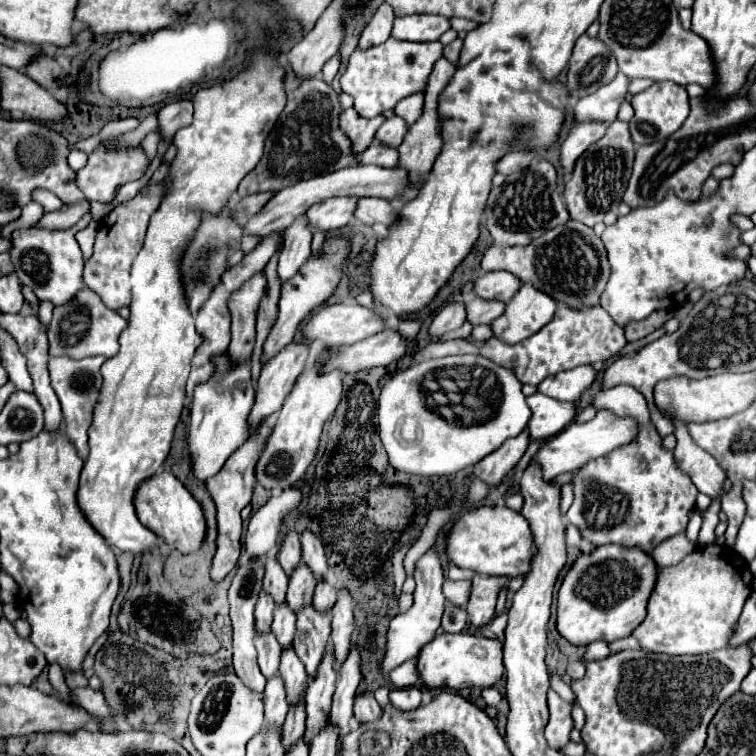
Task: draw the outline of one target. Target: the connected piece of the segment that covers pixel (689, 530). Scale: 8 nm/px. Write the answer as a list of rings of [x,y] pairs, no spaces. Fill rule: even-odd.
[[[693,509],[689,513],[689,523],[686,528],[686,535],[690,541],[693,541],[697,547],[700,547],[698,542],[698,534],[702,524],[702,517],[698,509]]]

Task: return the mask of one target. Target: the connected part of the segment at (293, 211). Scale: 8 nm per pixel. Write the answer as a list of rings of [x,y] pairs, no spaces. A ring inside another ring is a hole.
[[[375,165],[345,167],[345,169],[339,169],[335,173],[313,177],[307,181],[299,181],[295,185],[289,185],[289,187],[277,191],[259,213],[255,213],[253,217],[249,217],[247,223],[243,223],[243,235],[257,235],[259,239],[263,239],[275,231],[283,231],[299,215],[303,215],[311,205],[325,201],[329,197],[381,197],[387,201],[405,203],[405,201],[411,201],[415,197],[415,193],[419,191],[421,185],[423,185],[423,181],[409,185],[405,169],[383,169],[383,167],[375,167]]]

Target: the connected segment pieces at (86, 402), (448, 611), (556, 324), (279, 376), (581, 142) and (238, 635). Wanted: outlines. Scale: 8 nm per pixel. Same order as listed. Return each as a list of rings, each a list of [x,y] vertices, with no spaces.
[[[51,357],[49,359],[49,373],[51,373],[51,385],[61,401],[61,409],[65,411],[65,433],[67,437],[75,443],[77,453],[81,455],[81,459],[87,457],[87,429],[91,425],[91,417],[93,417],[93,407],[95,407],[95,399],[99,395],[101,389],[101,365],[103,365],[105,357],[83,357],[83,359],[73,359],[73,357]]]
[[[445,603],[445,613],[443,613],[443,629],[447,633],[459,633],[467,625],[467,613],[463,607],[457,607],[453,603]]]
[[[559,305],[553,319],[539,333],[535,333],[533,337],[529,337],[527,341],[523,341],[519,345],[507,345],[503,341],[497,341],[497,337],[491,337],[485,343],[471,343],[467,339],[455,339],[455,341],[447,341],[447,343],[431,341],[425,349],[421,349],[415,355],[415,361],[435,359],[435,357],[443,357],[443,355],[475,353],[475,355],[487,357],[489,361],[493,361],[505,369],[511,369],[521,383],[539,385],[545,377],[555,375],[559,371],[567,371],[571,367],[587,365],[587,363],[595,363],[595,361],[605,361],[605,359],[617,355],[625,345],[627,345],[627,339],[623,335],[623,329],[617,327],[615,321],[611,321],[611,317],[601,307],[575,311],[575,309],[567,309],[565,305]]]
[[[291,343],[283,353],[273,357],[257,379],[257,399],[249,415],[249,429],[255,431],[263,421],[273,419],[285,397],[291,393],[297,377],[307,365],[309,349],[305,343]]]
[[[577,123],[571,129],[569,137],[561,145],[561,155],[559,155],[559,161],[561,161],[561,167],[565,169],[565,173],[573,171],[575,161],[583,155],[583,151],[589,145],[593,145],[595,141],[599,141],[605,135],[605,129],[607,129],[607,125],[603,125],[603,123]]]
[[[265,557],[241,559],[237,573],[233,577],[233,583],[229,587],[229,605],[231,605],[231,623],[233,623],[233,667],[235,667],[235,675],[243,681],[243,685],[247,685],[255,693],[263,693],[263,687],[265,687],[265,677],[259,671],[257,651],[253,645],[253,637],[255,637],[253,611],[255,611],[257,597],[261,593],[263,575],[265,575]]]

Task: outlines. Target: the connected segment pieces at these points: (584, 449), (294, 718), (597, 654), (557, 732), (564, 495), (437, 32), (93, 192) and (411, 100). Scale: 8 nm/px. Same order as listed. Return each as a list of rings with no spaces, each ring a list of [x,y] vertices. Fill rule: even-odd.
[[[601,409],[601,411],[597,411],[597,415],[591,421],[587,421],[583,425],[571,423],[567,429],[563,429],[559,435],[555,435],[549,443],[545,443],[539,449],[539,453],[535,455],[535,461],[543,467],[545,479],[555,479],[557,475],[561,475],[565,471],[579,469],[585,463],[589,463],[597,457],[603,457],[617,447],[631,443],[637,437],[637,433],[639,433],[639,425],[633,417],[617,417],[615,413]]]
[[[301,703],[299,707],[291,707],[287,713],[287,721],[283,725],[285,753],[289,753],[291,747],[299,741],[299,737],[303,737],[303,729],[305,729],[305,703]]]
[[[597,641],[597,643],[591,643],[585,647],[585,653],[581,657],[583,663],[589,663],[589,661],[599,661],[599,659],[605,659],[609,655],[609,647],[607,643],[603,641]]]
[[[549,689],[549,723],[544,729],[544,737],[553,749],[561,749],[565,743],[569,743],[569,733],[573,729],[571,719],[571,705],[563,701],[553,689]]]
[[[570,484],[561,487],[561,513],[566,514],[574,500],[574,493]]]
[[[411,15],[395,19],[391,35],[403,41],[437,41],[447,29],[451,29],[451,23],[445,17]]]
[[[97,147],[91,155],[87,165],[77,173],[77,185],[85,193],[87,199],[91,201],[111,201],[117,195],[117,189],[129,181],[139,179],[147,169],[147,157],[141,147],[131,147],[131,149],[119,149],[107,153],[103,147]]]
[[[415,93],[415,95],[411,95],[411,97],[401,99],[401,101],[395,105],[393,113],[395,113],[397,117],[405,119],[407,127],[411,127],[411,125],[421,117],[421,113],[423,113],[423,95],[421,95],[421,93]]]

